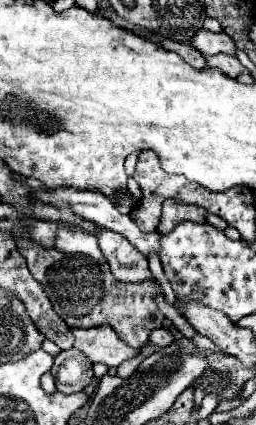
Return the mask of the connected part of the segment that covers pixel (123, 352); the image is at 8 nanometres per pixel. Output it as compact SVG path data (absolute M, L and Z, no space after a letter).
M96 326L96 328L74 328L74 348L84 352L92 362L102 362L108 368L118 368L124 360L130 360L140 354L140 350L130 348L126 342L118 338L112 326Z

